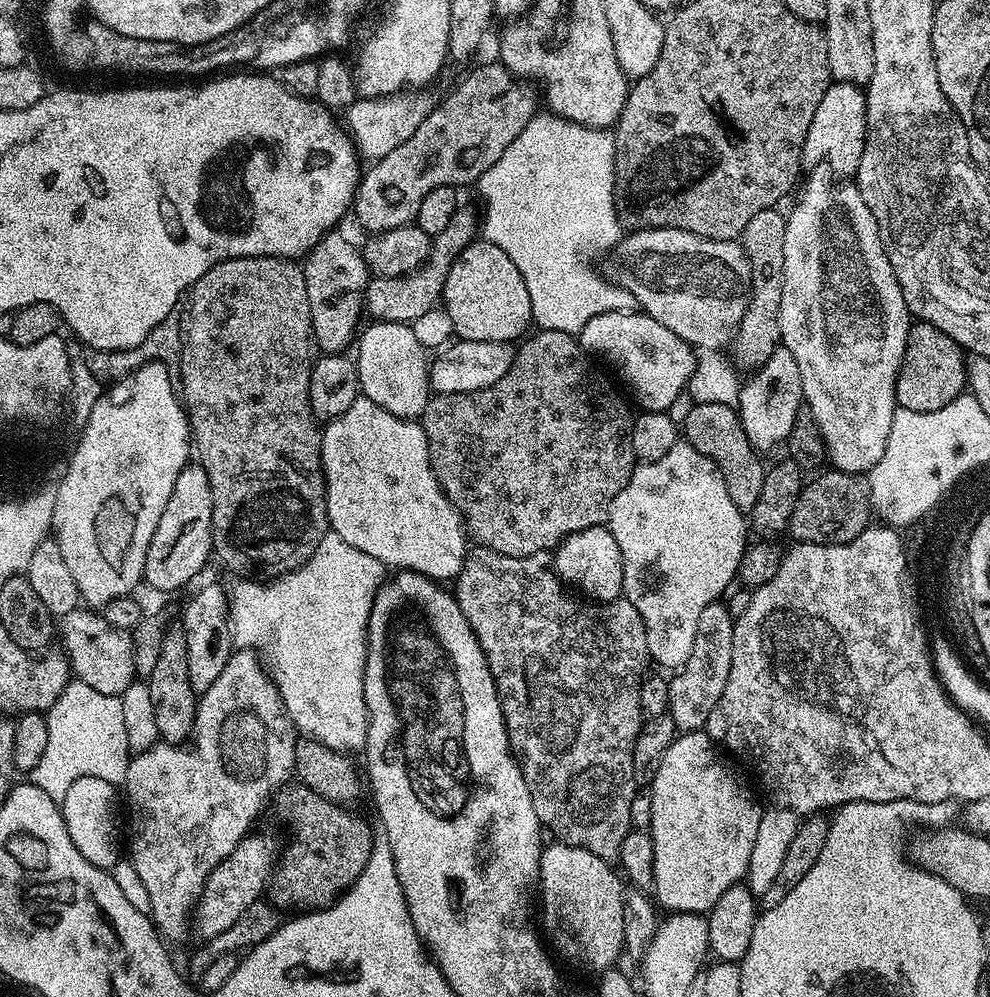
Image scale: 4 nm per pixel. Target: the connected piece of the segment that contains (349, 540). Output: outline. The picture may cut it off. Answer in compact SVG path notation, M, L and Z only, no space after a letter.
M357 402L340 417L327 421L322 433L326 445L324 497L328 523L336 537L346 546L354 546L354 550L374 558L389 569L420 572L437 582L455 581L464 569L470 540L460 511L449 502L434 474L423 427L415 419L395 416L382 406Z

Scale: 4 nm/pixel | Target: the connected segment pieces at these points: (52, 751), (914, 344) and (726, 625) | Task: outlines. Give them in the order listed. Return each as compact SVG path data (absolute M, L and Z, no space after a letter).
M72 678L62 690L58 702L48 709L46 719L46 754L42 754L42 762L32 768L31 783L46 790L46 794L57 802L63 802L66 790L70 790L78 778L102 778L114 786L123 785L130 749L126 742L126 722L122 718L119 696L98 694L86 682Z
M916 322L909 327L906 350L896 379L896 402L899 407L915 412L942 410L966 388L964 375L965 349L930 323Z
M723 601L710 603L702 610L698 624L695 626L694 642L691 644L690 657L673 676L668 690L668 715L671 717L677 731L681 733L701 731L707 727L709 718L716 711L717 703L721 700L722 691L726 688L726 680L730 674L730 663L733 658L733 630L735 617L724 605Z

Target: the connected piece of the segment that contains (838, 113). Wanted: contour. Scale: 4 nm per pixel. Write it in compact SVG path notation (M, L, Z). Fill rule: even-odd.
M829 83L826 94L822 94L822 102L818 102L814 122L810 122L810 130L806 134L803 154L805 161L825 160L830 162L836 178L855 177L862 162L862 150L866 142L865 95L865 89L854 84Z

